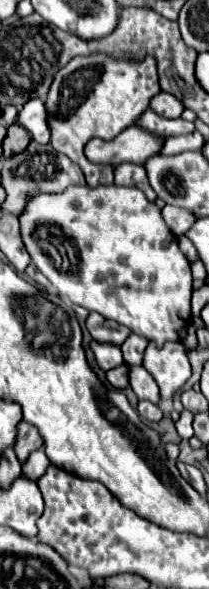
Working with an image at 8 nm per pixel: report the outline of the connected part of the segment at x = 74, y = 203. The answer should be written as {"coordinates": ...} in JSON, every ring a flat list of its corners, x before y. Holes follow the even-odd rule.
{"coordinates":[[113,184,113,186,101,186,101,188,71,186,71,188,67,188,67,190,61,192,61,194,37,194,35,198,31,198,31,200,27,202,27,206,25,206,23,214,19,216,19,220,21,220,21,236,23,236,23,242,25,242,27,252,31,254,33,264,49,278,49,282,53,284,55,292,57,292,63,300,69,300,69,302,73,302,73,304,79,304,79,306,83,306,83,308,87,308,87,310,91,310,91,312,99,312,99,314,103,314,107,320,115,320,115,322,119,322,119,324,123,324,123,326,129,326,135,334,147,336,151,342,157,342,157,344,165,344,165,342,169,342,169,340,179,340,179,334,177,334,177,332,179,332,181,328,185,328,187,324,191,324,191,282,193,282,193,278,191,278,191,266,189,266,187,258,181,254,181,250,179,250,179,246,177,246,177,238,175,238,173,232,167,228,167,224,163,224,161,210,159,210,153,202,149,202,149,200,145,198,145,194,143,194,139,188,127,188,127,186,115,186,115,184],[41,224,43,224,43,226,59,226,61,232,69,238,69,242,71,242,73,246,77,246,79,262,77,262,77,272,75,272,75,274,57,270,55,264,51,262,51,258,41,250,41,246,39,246,39,242,37,242,37,236,35,236,35,232,37,232,37,228,39,228]]}

